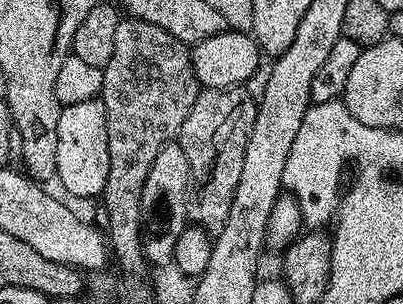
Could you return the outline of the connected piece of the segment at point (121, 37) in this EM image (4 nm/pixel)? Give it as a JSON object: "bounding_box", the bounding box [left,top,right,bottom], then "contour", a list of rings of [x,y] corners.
{"bounding_box":[100,16,200,280],"contour":[[[129,16],[123,17],[119,21],[116,28],[116,41],[112,44],[112,56],[108,60],[108,64],[102,67],[102,93],[100,101],[104,112],[106,113],[106,127],[108,128],[108,178],[104,180],[104,188],[100,195],[100,203],[106,209],[106,226],[104,225],[107,237],[108,246],[112,251],[112,256],[118,260],[119,264],[123,266],[135,279],[142,280],[146,277],[145,274],[152,270],[151,263],[147,262],[144,252],[142,251],[142,193],[144,192],[144,180],[148,176],[148,172],[152,168],[152,160],[162,150],[162,147],[173,143],[177,139],[180,128],[184,124],[184,120],[190,115],[192,104],[196,104],[200,87],[198,78],[194,74],[194,69],[190,64],[190,50],[187,43],[176,40],[176,36],[172,36],[168,32],[164,32],[164,28],[156,28],[156,24],[148,24],[139,18],[132,18]]]}

